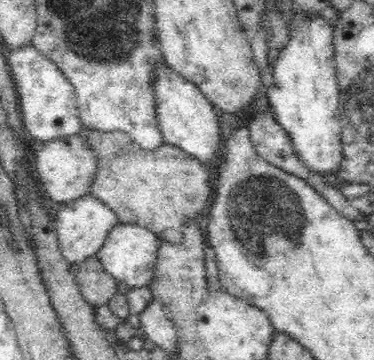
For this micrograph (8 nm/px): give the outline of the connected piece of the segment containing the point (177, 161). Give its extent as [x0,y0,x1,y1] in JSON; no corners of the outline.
[75,127,211,241]

